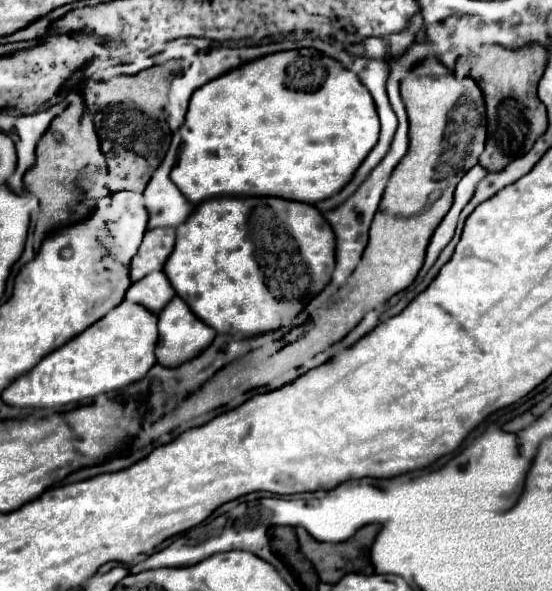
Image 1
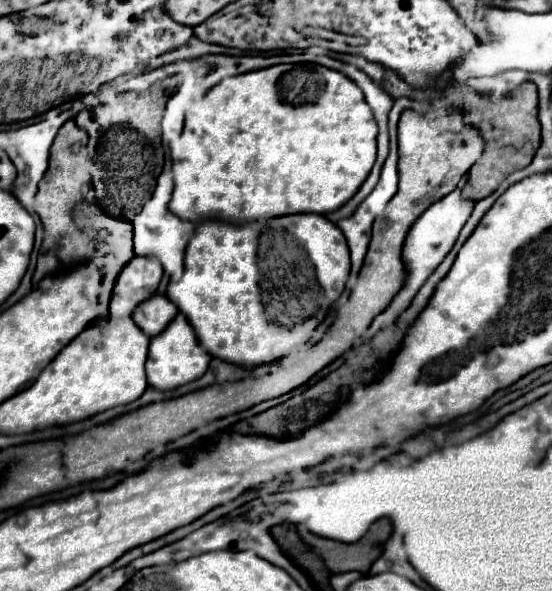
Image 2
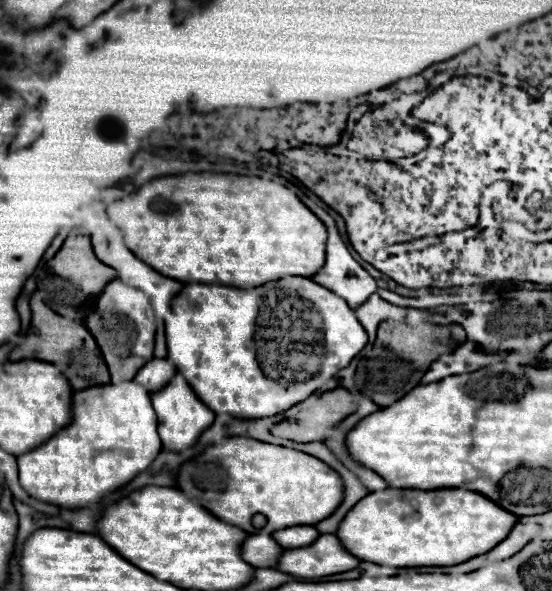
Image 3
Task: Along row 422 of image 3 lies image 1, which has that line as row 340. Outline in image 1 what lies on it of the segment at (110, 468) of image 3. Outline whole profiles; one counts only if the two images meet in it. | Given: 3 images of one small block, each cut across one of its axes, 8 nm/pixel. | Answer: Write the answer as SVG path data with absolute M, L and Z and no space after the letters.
M124 300L112 308L100 322L88 326L68 344L60 346L42 358L34 370L14 378L14 382L2 392L2 400L10 406L50 408L60 404L76 404L84 398L94 398L104 392L120 390L140 378L156 364L156 328L158 316L148 308Z

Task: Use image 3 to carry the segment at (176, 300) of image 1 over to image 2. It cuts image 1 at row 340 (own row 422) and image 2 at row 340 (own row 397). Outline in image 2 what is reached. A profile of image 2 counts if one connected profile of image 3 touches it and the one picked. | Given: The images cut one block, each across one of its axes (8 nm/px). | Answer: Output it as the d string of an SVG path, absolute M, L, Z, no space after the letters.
M178 314L176 322L164 330L160 338L152 338L150 350L148 350L148 362L146 362L146 378L148 386L156 390L174 390L178 386L184 386L192 380L198 380L206 368L208 368L210 356L200 350L200 344L196 342L196 336L192 334L192 326L188 326L188 320L184 314Z

